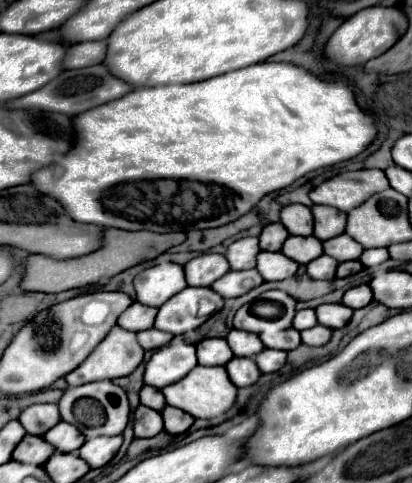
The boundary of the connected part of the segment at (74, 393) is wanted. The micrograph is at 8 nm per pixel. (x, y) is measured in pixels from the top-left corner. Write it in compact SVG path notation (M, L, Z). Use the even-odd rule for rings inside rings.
M102 380L102 382L90 382L90 384L82 384L76 388L66 388L62 400L58 402L60 406L60 414L64 422L76 424L72 406L78 398L96 398L98 402L102 402L104 410L106 410L106 424L98 426L98 428L86 428L82 424L78 424L80 432L86 438L94 438L94 436L116 436L122 434L128 420L130 420L130 404L128 404L128 396L124 392L124 388L116 386L112 380Z

